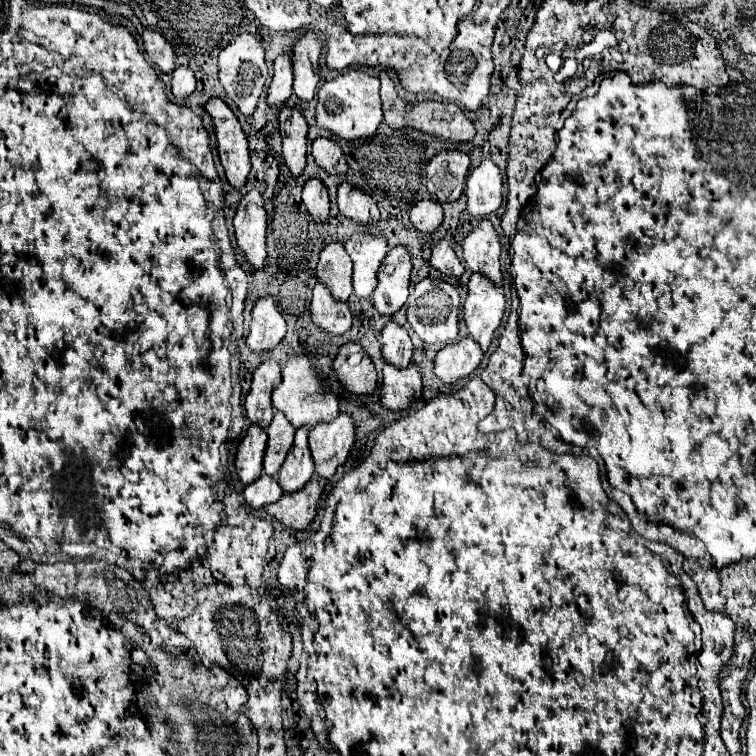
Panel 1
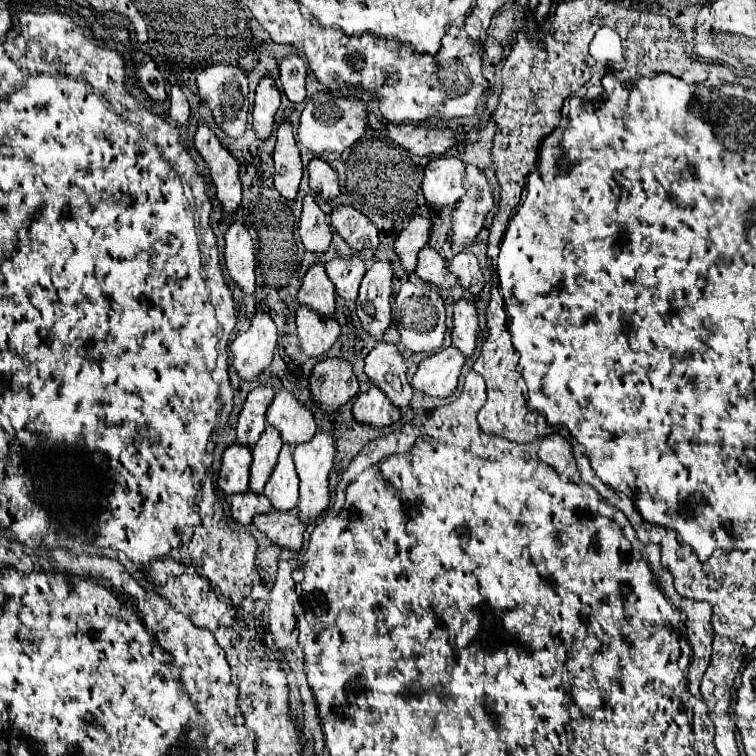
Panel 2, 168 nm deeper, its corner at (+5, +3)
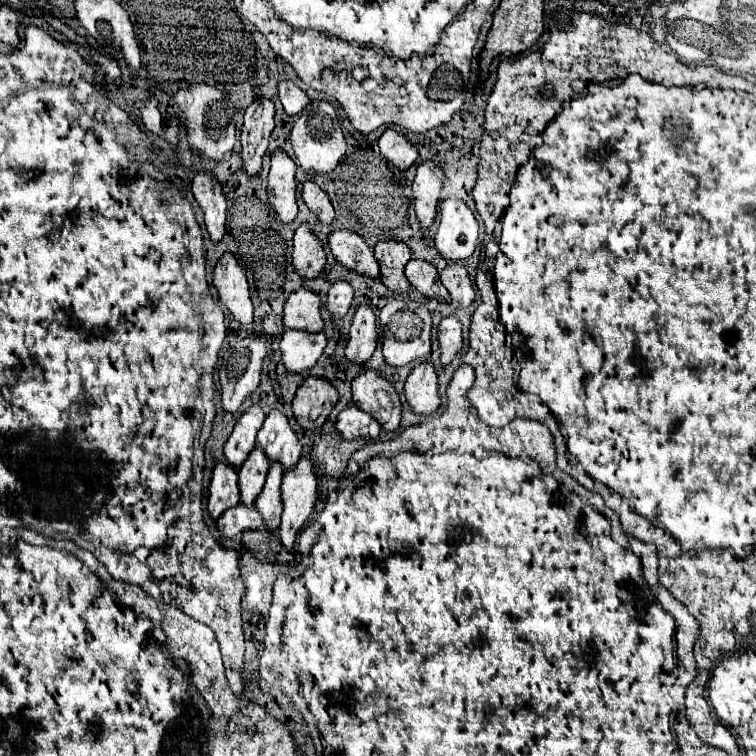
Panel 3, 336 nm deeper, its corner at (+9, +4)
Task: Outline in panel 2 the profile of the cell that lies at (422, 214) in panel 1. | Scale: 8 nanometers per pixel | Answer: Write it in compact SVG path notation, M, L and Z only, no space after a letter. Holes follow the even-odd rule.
M416 215L410 219L408 227L404 227L396 237L394 251L406 273L414 273L418 253L428 243L428 235L430 235L430 221L426 217Z

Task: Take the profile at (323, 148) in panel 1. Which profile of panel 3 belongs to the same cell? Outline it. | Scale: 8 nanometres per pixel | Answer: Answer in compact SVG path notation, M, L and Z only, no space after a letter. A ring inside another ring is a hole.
M306 180L304 182L302 198L310 206L310 210L314 210L318 214L318 218L324 224L328 224L328 222L334 220L334 206L332 206L332 202L330 202L328 194L314 180Z

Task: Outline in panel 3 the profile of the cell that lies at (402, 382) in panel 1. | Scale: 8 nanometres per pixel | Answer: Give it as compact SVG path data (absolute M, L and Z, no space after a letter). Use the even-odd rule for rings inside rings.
M350 402L340 414L338 414L338 422L336 422L338 432L342 434L342 438L350 440L350 438L378 438L382 426L380 422L376 422L374 416L370 416L368 412L360 410L356 406L356 402Z

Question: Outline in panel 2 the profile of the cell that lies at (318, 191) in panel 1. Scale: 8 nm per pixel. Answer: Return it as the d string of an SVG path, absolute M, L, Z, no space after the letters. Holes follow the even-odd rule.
M314 195L304 197L302 217L298 223L298 233L304 247L312 253L324 253L332 241L332 229L326 213L316 205Z

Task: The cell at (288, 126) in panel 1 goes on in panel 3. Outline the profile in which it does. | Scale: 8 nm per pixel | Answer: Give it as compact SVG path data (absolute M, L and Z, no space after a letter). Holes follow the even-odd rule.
M278 148L270 156L270 174L268 174L268 200L276 210L278 222L288 224L296 218L298 206L296 206L296 164L294 160Z

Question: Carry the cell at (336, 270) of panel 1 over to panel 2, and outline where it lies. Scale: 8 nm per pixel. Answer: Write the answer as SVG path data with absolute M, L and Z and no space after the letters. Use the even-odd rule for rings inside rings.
M318 263L310 267L298 291L298 303L308 309L314 309L316 313L320 313L320 317L332 317L334 301L336 301L336 289L324 271L324 265Z

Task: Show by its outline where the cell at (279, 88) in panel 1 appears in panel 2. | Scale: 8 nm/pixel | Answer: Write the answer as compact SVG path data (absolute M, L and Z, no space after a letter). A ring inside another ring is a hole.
M264 77L260 85L256 87L256 97L254 97L254 131L260 141L266 141L272 133L274 125L274 115L280 107L280 91L274 85L272 77Z

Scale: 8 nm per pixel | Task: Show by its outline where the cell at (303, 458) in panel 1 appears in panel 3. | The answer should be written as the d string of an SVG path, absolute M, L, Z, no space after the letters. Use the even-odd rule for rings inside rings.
M274 462L270 466L266 484L260 492L260 496L254 502L254 508L262 514L264 518L264 528L276 532L280 526L280 516L282 516L282 498L280 498L280 484L282 484L282 474L284 468L282 464Z

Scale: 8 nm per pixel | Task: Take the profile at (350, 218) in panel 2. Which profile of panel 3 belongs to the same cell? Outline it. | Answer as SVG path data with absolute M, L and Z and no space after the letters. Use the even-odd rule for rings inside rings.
M332 230L328 236L328 246L338 262L344 266L364 272L368 276L378 276L378 260L372 246L366 244L362 236L350 230Z

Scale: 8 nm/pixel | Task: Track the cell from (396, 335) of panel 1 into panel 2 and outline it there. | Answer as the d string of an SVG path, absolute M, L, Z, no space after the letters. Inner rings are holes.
M380 341L366 357L364 373L368 375L370 383L384 391L384 395L396 405L398 409L404 409L412 401L412 387L406 379L406 365L392 343Z

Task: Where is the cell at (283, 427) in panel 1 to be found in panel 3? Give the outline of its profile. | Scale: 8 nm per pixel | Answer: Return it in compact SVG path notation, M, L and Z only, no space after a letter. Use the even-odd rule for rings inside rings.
M254 448L238 470L238 476L240 476L238 484L240 484L240 496L242 496L240 500L244 504L250 504L250 506L254 504L254 500L262 492L268 468L270 468L270 460L266 452L262 452L262 448Z

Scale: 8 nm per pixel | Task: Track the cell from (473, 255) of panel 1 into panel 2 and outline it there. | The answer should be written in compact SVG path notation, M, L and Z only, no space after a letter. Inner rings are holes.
M470 251L458 253L450 261L448 271L458 279L462 289L468 289L474 297L480 295L480 291L484 287L484 275L480 271L480 265L478 265L478 259L474 253L470 253Z

